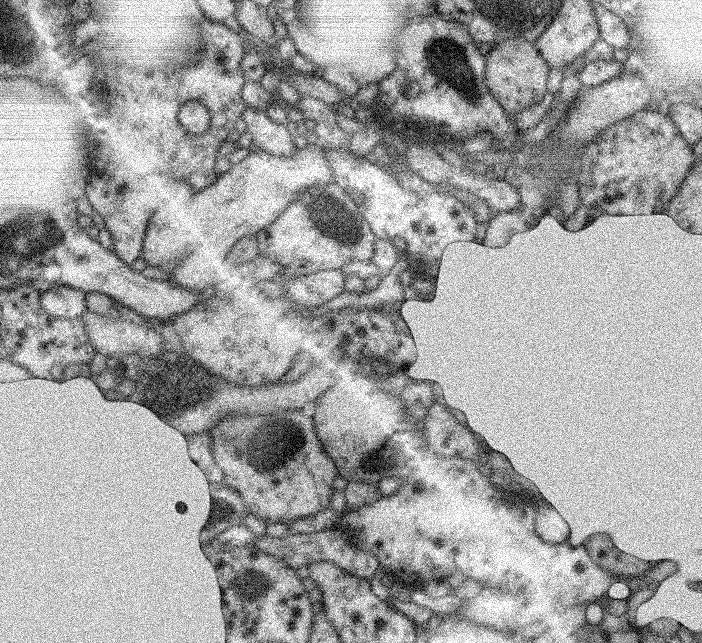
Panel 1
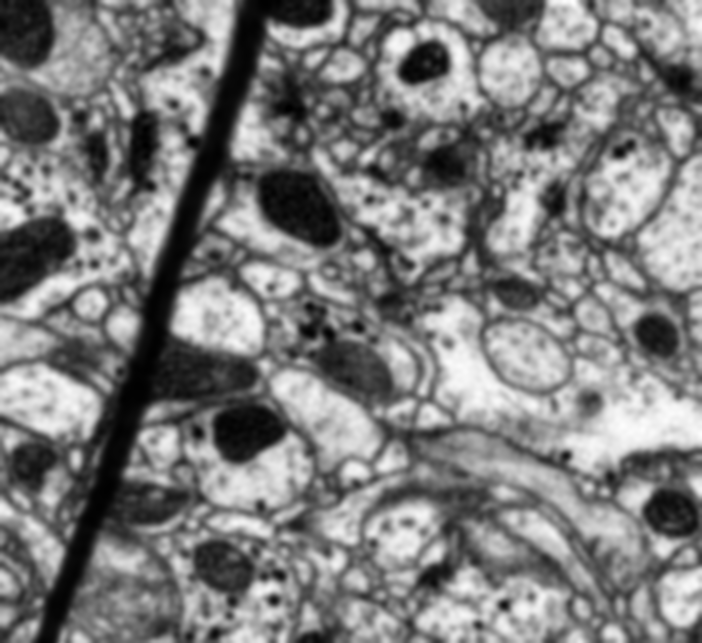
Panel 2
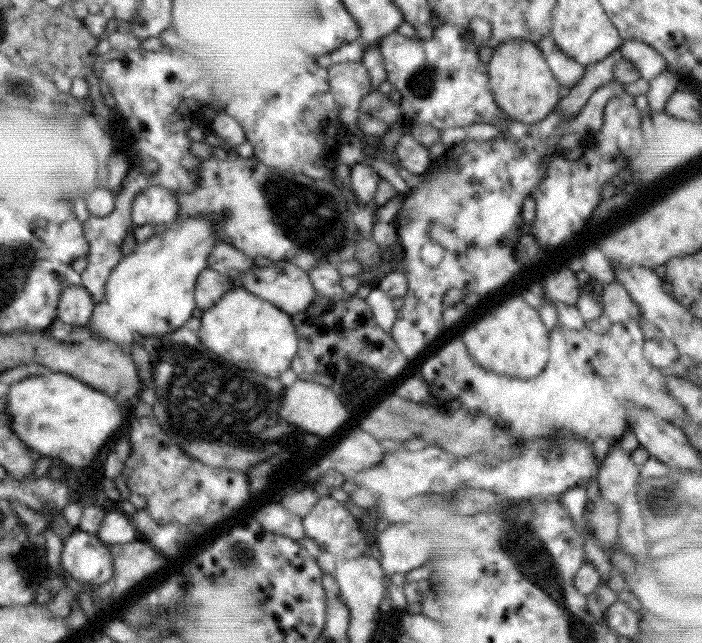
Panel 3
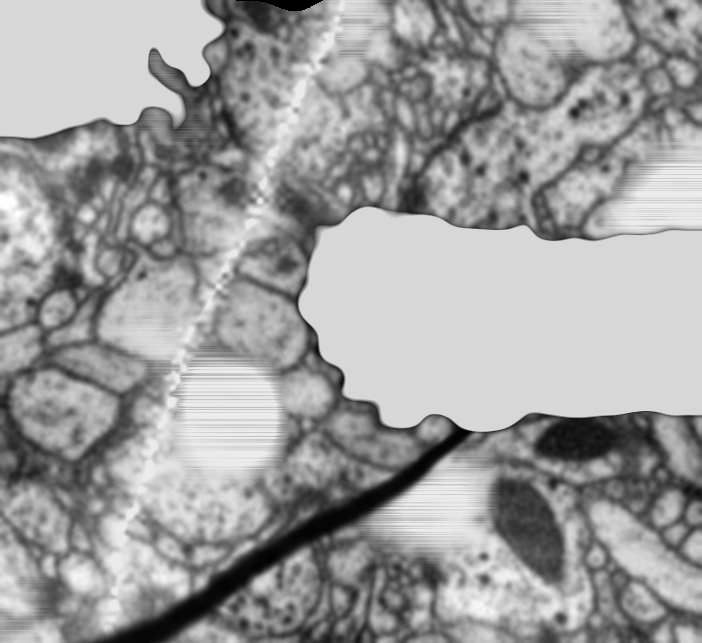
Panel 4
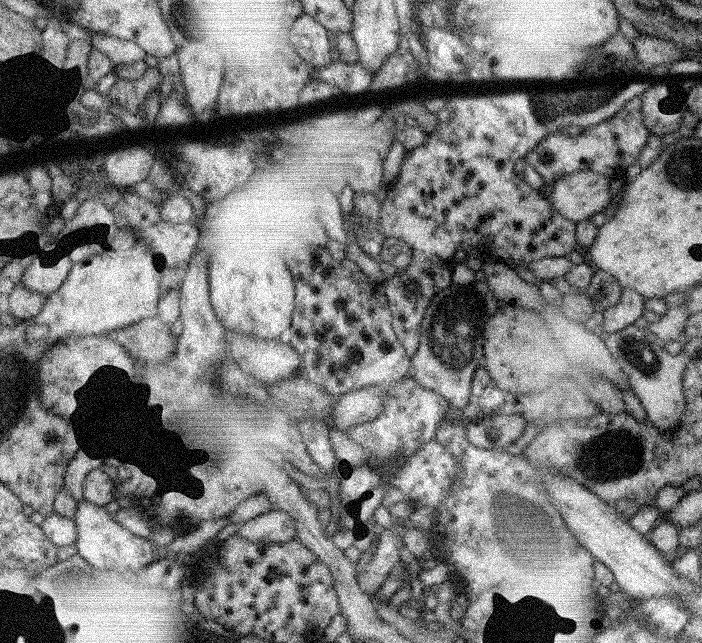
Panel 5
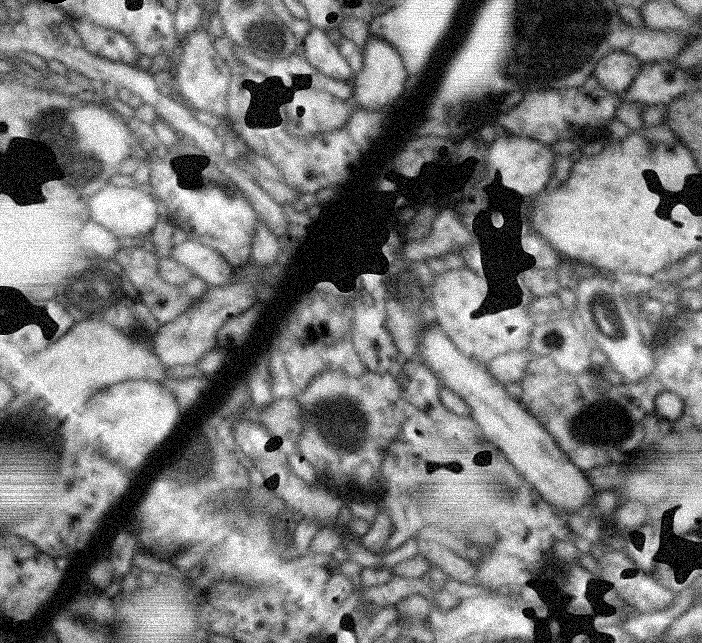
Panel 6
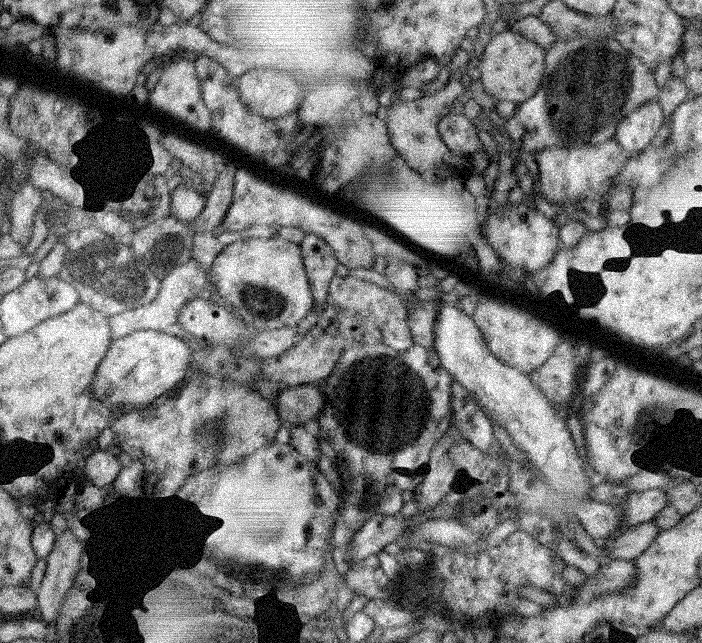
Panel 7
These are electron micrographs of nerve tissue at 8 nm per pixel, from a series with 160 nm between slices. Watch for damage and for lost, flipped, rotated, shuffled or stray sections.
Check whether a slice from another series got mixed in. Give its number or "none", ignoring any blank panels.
none

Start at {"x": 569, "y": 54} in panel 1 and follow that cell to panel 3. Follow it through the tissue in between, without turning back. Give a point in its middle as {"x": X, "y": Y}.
{"x": 578, "y": 24}

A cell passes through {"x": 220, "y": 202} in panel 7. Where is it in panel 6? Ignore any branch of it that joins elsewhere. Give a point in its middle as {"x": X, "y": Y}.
{"x": 165, "y": 301}

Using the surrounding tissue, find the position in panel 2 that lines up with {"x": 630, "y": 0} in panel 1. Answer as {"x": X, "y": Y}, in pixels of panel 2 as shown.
{"x": 621, "y": 2}

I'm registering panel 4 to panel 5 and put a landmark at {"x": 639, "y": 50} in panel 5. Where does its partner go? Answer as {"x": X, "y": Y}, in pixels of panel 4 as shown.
{"x": 655, "y": 51}

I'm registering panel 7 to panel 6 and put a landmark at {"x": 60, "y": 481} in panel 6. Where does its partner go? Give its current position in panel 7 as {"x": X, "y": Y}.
{"x": 33, "y": 428}

